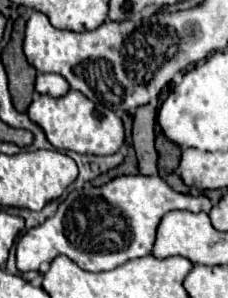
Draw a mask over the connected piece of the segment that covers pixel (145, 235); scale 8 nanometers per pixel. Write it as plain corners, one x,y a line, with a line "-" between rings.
122,175
102,187
74,189
58,205
56,215
46,219
40,227
30,229
16,245
18,271
40,271
58,255
70,257
84,271
108,271
130,259
152,253
156,227
170,211
210,211
208,197
182,195
172,191
158,175

